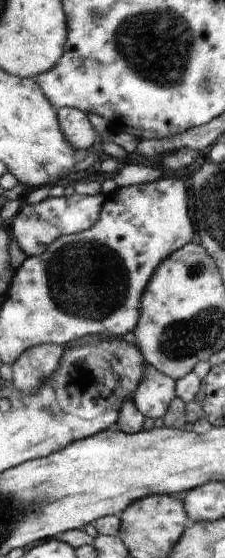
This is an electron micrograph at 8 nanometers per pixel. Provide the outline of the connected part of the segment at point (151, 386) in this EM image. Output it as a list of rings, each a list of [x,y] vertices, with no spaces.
[[[146,364],[143,367],[142,381],[135,389],[132,399],[144,418],[156,420],[166,416],[171,401],[176,396],[177,382],[150,364]]]

